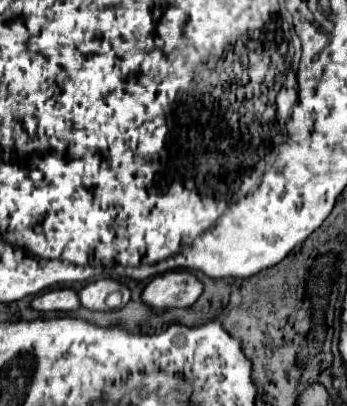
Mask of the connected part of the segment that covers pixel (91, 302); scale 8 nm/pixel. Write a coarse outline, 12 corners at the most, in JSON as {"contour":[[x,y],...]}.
{"contour":[[113,279],[87,283],[79,291],[81,307],[105,311],[105,297],[121,291],[125,303],[129,289]]}

